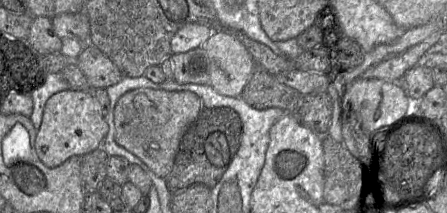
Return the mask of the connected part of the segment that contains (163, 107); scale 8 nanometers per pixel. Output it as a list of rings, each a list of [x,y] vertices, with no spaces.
[[[130,90],[118,99],[114,108],[115,141],[141,159],[156,176],[166,178],[173,168],[184,133],[202,109],[201,98],[190,91]]]

